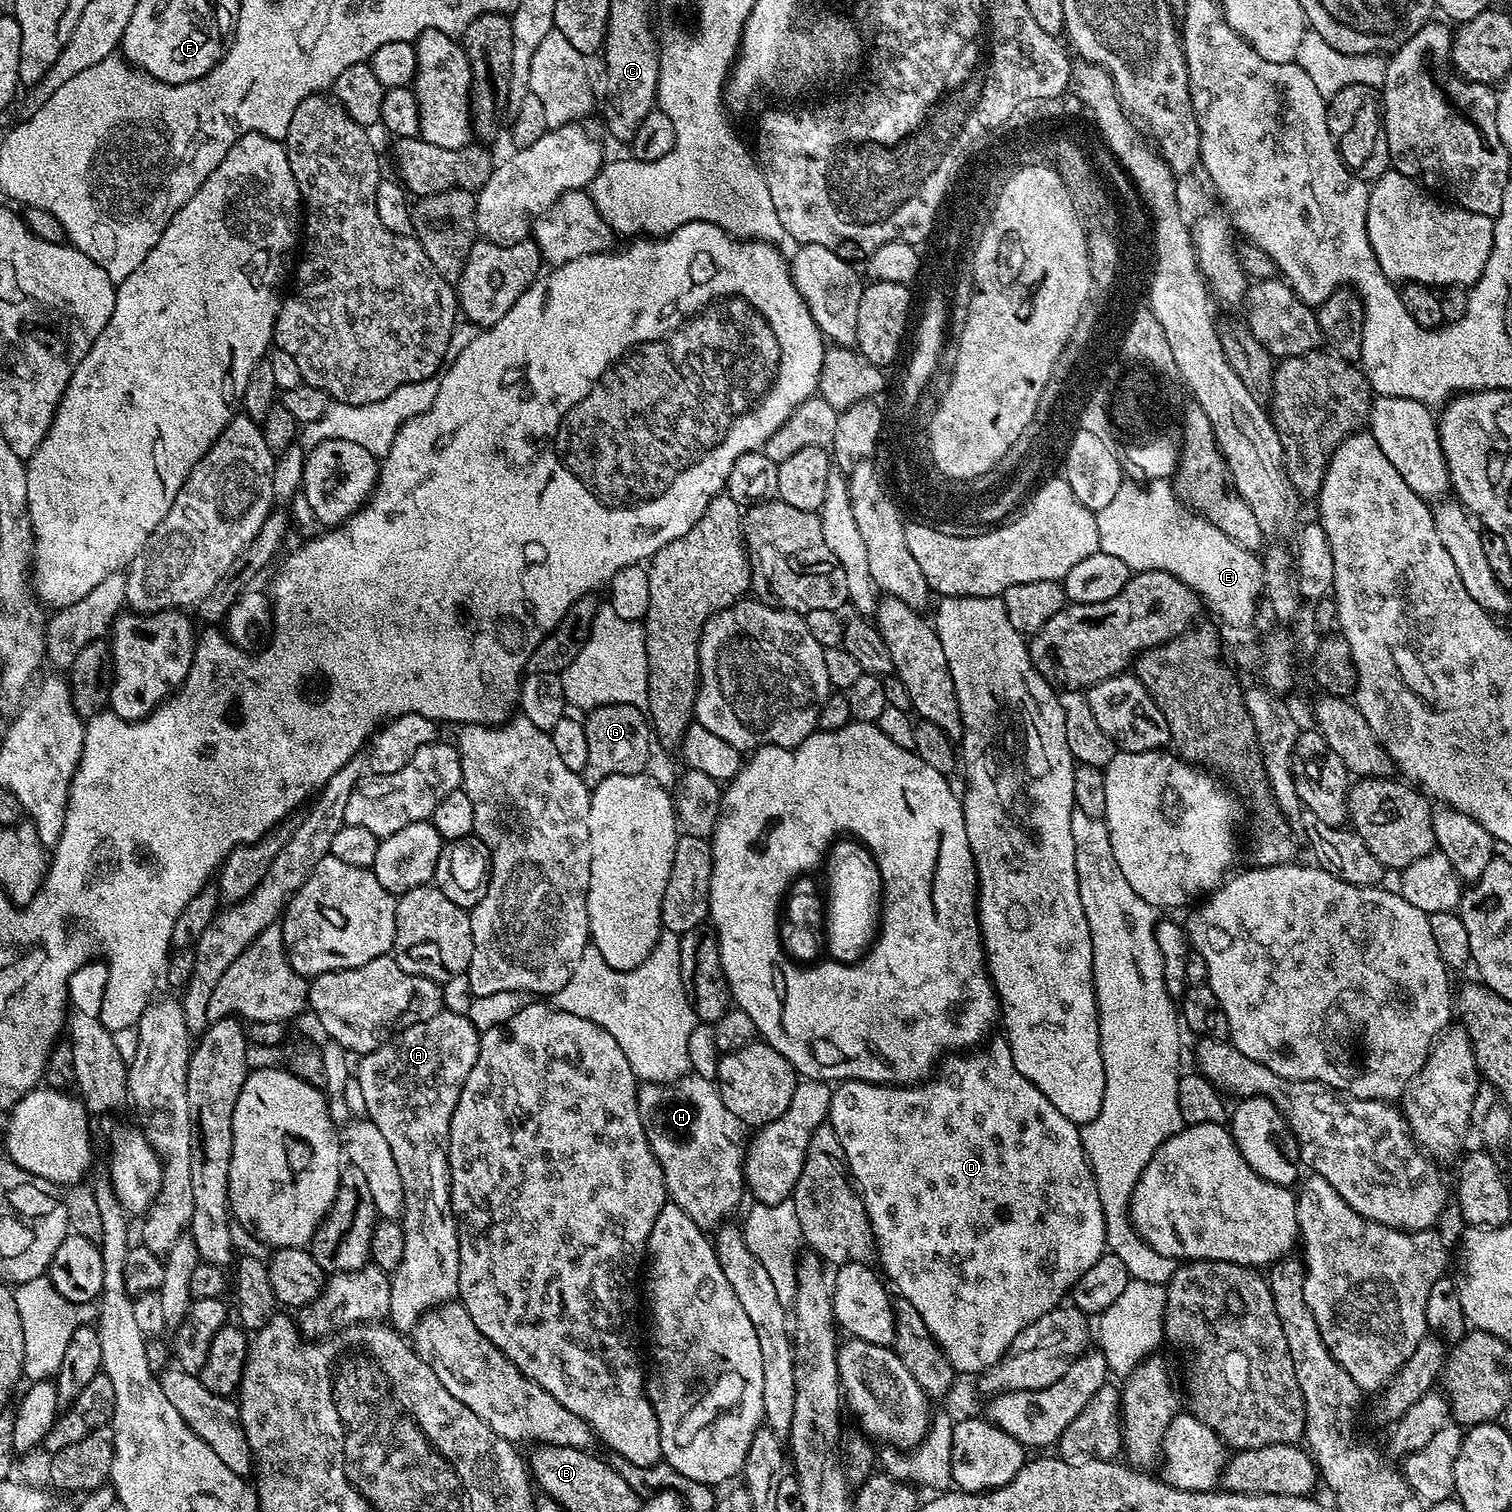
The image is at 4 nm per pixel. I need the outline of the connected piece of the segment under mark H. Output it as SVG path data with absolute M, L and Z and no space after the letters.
M695 1074L681 1076L679 1080L674 1080L670 1084L649 1084L647 1082L641 1083L636 1089L636 1101L638 1102L638 1110L640 1116L644 1121L644 1129L646 1130L646 1138L650 1142L650 1150L658 1158L658 1162L664 1171L664 1181L668 1187L668 1198L673 1204L683 1210L692 1221L700 1228L705 1230L716 1230L729 1219L728 1216L740 1204L740 1199L746 1196L746 1185L744 1183L744 1165L742 1163L742 1148L732 1141L732 1136L728 1133L728 1124L730 1125L730 1117L724 1103L720 1097L719 1087L713 1082L706 1081L705 1078L700 1078Z

